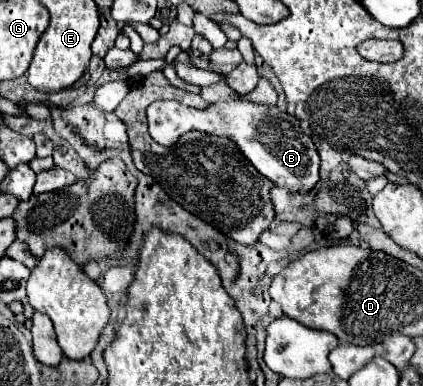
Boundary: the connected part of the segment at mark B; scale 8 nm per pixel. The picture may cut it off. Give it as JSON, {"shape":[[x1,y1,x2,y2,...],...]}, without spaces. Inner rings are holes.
{"shape":[[243,99,237,101,225,101,225,103,213,103,209,109,197,111,193,107,187,107,179,101,155,101,147,107,147,119,149,119,149,133,151,137,159,143,159,145,173,145,183,133,187,131,201,131,201,133,209,133,209,135,223,135,223,137,231,137,241,153,255,165,255,169,269,177,277,187,285,187,291,193,309,193,317,183,319,183,319,153,315,149,315,143,311,141,311,137,303,131,301,121,285,111,279,111,277,107,265,107,265,105,255,105]]}

